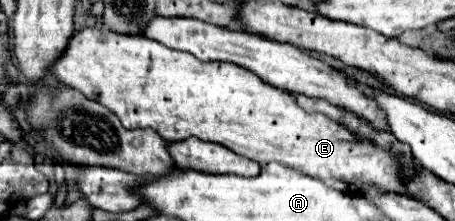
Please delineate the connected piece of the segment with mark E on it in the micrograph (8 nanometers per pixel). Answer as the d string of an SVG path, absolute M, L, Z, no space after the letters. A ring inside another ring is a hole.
M94 26L74 32L64 54L56 58L50 70L62 84L80 90L90 100L96 100L112 110L126 128L152 128L168 142L196 136L206 142L222 144L262 166L268 162L280 162L296 168L302 174L320 178L326 186L336 190L358 190L360 186L376 184L388 192L408 194L400 182L400 172L396 170L398 162L388 150L374 146L368 140L358 140L348 128L344 130L344 126L324 114L306 114L288 92L264 84L250 70L232 62L202 62L188 52L166 48L164 44L142 34L128 38L126 34L116 34L108 28Z

